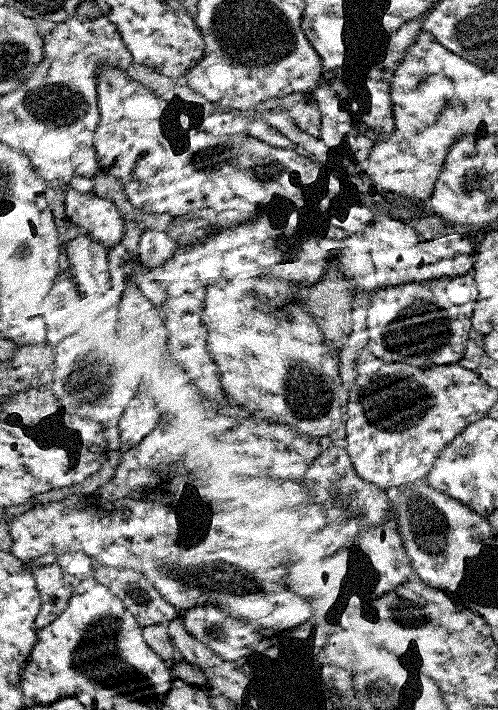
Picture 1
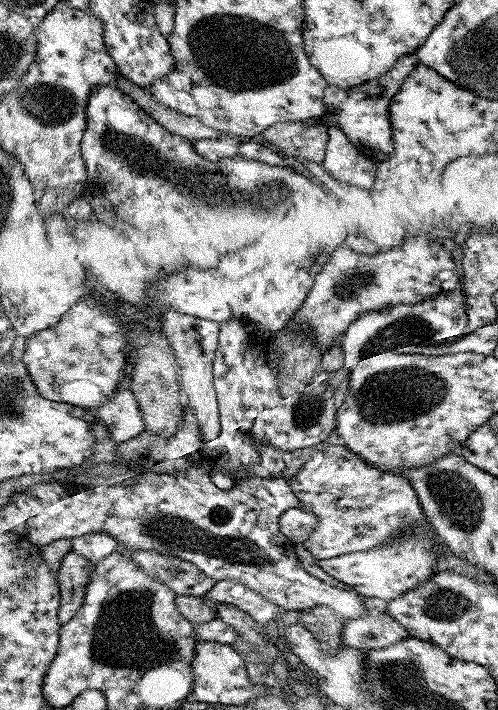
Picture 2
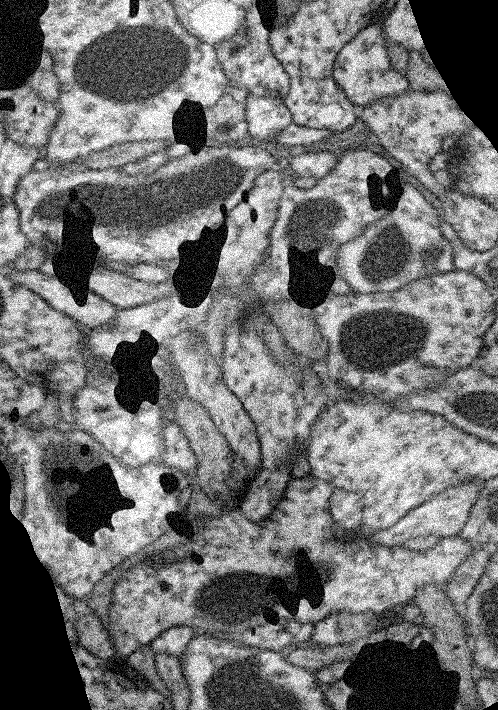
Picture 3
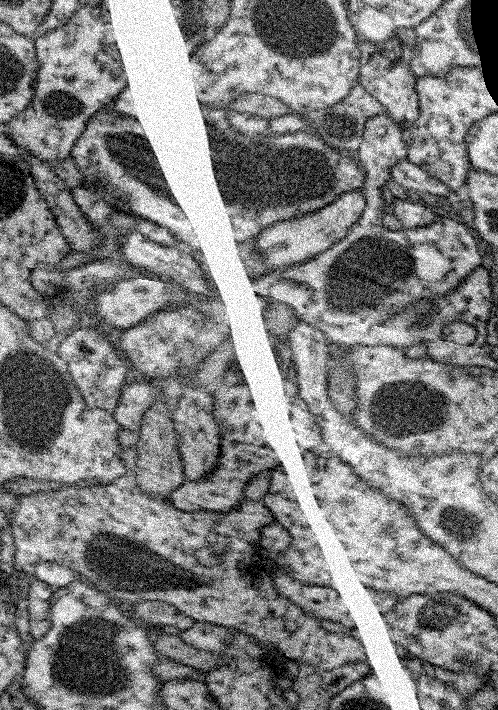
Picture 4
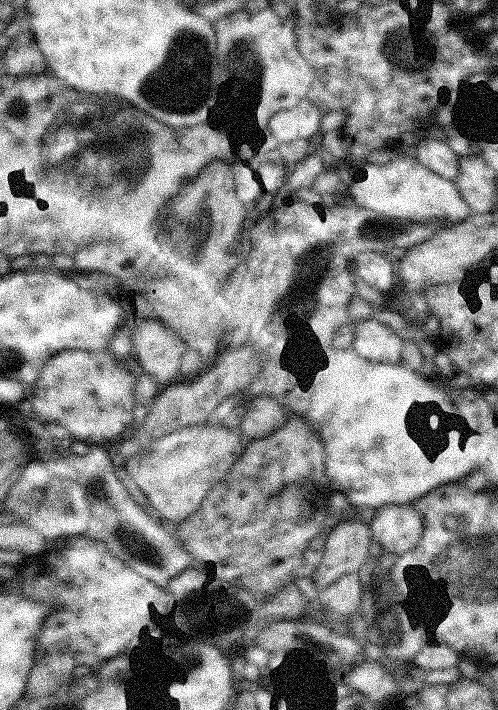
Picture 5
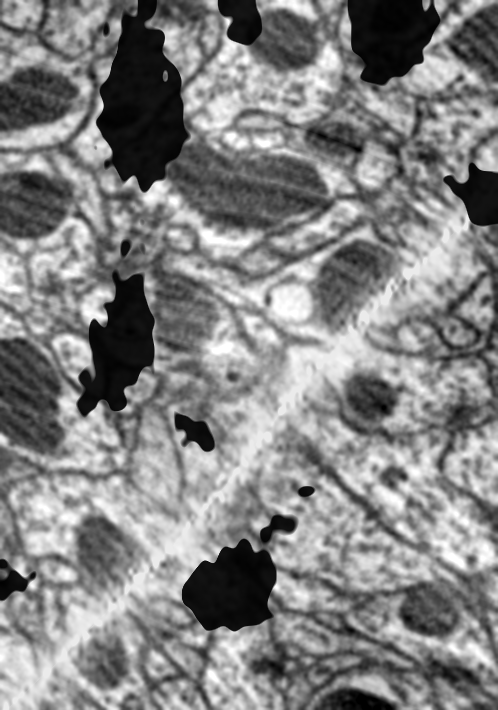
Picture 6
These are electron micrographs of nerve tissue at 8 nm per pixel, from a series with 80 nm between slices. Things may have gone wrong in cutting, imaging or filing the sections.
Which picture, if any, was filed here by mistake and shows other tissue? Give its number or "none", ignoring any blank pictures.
5

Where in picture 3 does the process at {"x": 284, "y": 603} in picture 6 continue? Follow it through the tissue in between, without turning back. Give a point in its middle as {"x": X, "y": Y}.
{"x": 449, "y": 513}

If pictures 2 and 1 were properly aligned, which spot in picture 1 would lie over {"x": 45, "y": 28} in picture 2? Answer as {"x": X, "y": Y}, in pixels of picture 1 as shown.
{"x": 62, "y": 31}

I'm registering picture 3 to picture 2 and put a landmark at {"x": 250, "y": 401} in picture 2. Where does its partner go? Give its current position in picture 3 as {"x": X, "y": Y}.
{"x": 266, "y": 372}

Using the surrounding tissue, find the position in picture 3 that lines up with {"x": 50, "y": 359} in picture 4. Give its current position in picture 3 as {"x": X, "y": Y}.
{"x": 74, "y": 433}

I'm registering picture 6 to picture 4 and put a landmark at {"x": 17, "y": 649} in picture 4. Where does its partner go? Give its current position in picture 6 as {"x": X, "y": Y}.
{"x": 30, "y": 655}

